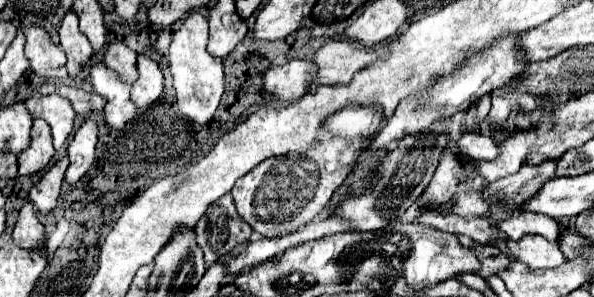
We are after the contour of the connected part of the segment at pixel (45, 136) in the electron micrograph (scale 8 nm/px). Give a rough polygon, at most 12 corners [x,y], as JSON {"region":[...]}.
{"region":[[45,120],[33,122],[31,148],[19,156],[19,174],[37,174],[55,148]]}

